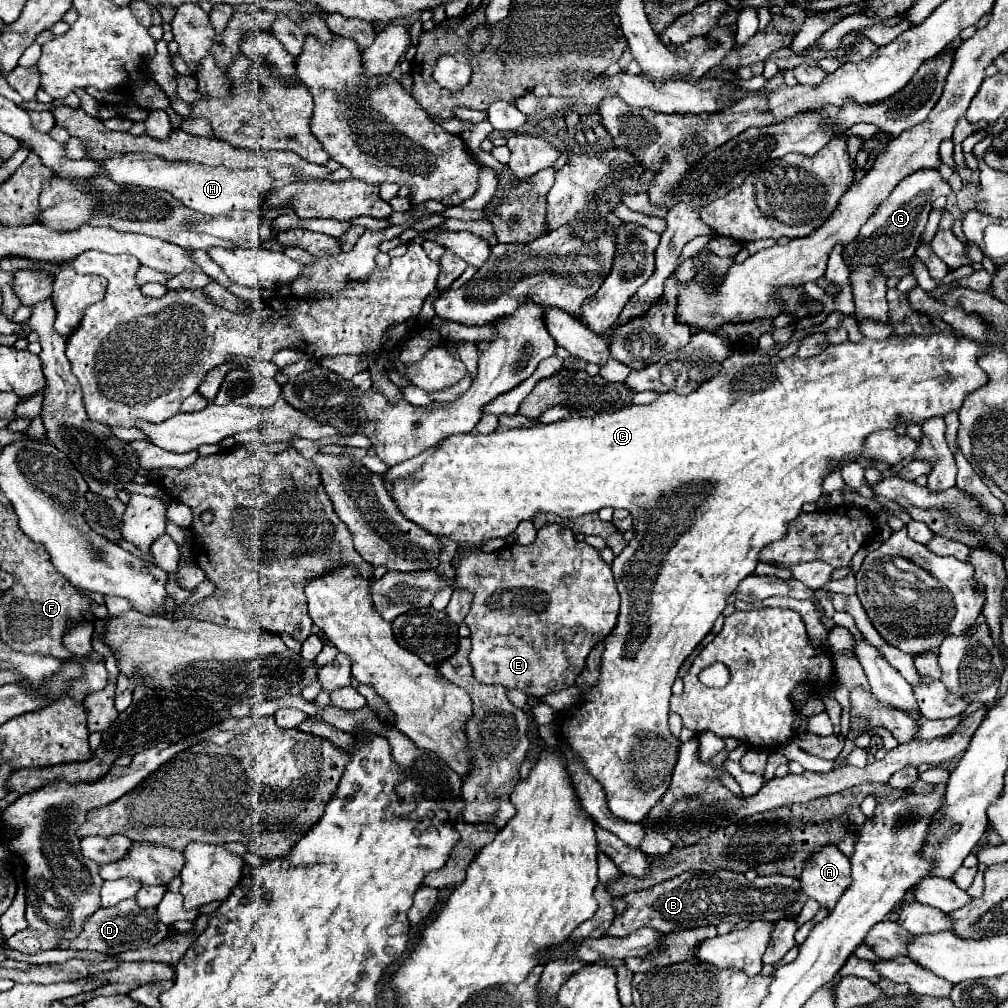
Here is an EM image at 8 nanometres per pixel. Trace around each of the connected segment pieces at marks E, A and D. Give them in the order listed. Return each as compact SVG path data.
M560 523L544 525L536 541L532 545L508 545L494 553L482 553L480 549L468 549L462 553L456 563L456 577L444 579L436 569L428 571L412 571L412 573L394 573L388 571L382 579L372 581L372 599L374 607L386 621L394 621L394 617L408 613L410 609L430 607L434 595L444 589L466 589L472 593L472 607L466 615L464 623L470 629L470 663L474 669L474 677L480 683L492 685L500 683L506 689L520 689L528 697L534 697L538 703L534 707L534 719L538 725L546 725L554 721L554 709L544 705L540 699L548 693L566 689L574 685L576 677L582 673L586 665L586 657L592 647L602 641L616 625L616 617L620 611L620 597L616 591L616 581L610 573L610 565L602 561L600 553L590 547L586 541L576 541L576 535L570 527Z
M834 845L820 849L800 875L804 893L810 899L816 899L828 911L834 909L838 899L850 887L850 859Z
M134 899L120 901L118 905L110 909L98 909L90 919L86 919L82 933L74 940L62 940L58 949L92 949L108 955L116 955L120 951L128 949L144 949L144 947L154 947L162 937L166 937L170 931L166 925L162 925L156 917L156 909L138 909Z

